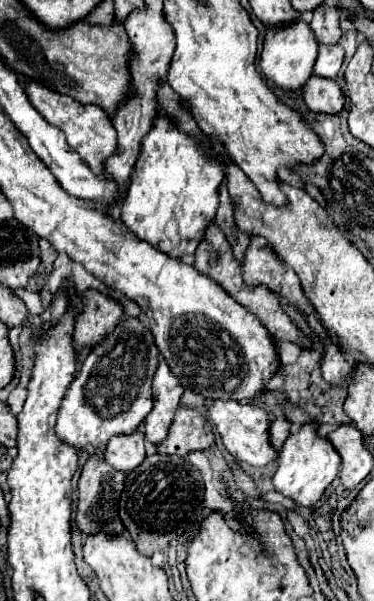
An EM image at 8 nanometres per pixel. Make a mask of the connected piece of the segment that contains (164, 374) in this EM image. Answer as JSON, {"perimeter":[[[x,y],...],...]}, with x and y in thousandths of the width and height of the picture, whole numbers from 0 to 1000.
{"perimeter":[[[444,602],[422,609],[412,622],[412,679],[390,692],[390,729],[406,742],[422,742],[444,725],[460,705],[465,686],[481,676],[481,659],[492,646],[476,639],[476,629],[460,626]]]}

